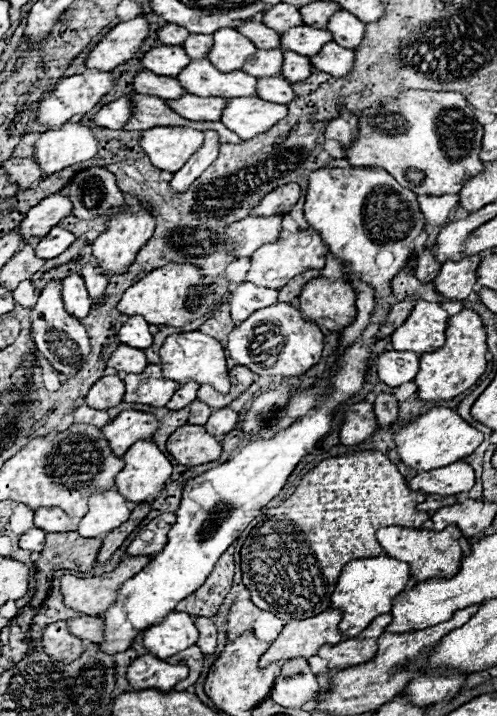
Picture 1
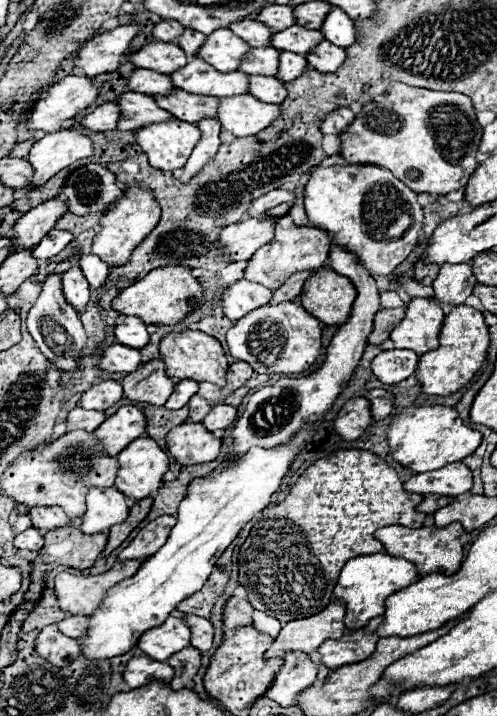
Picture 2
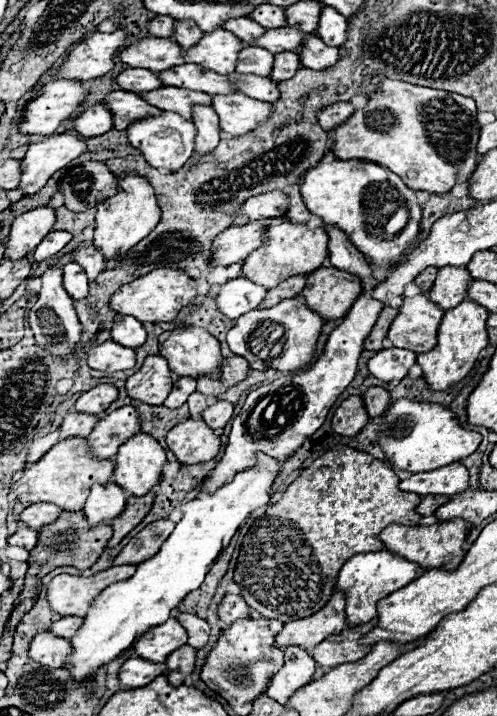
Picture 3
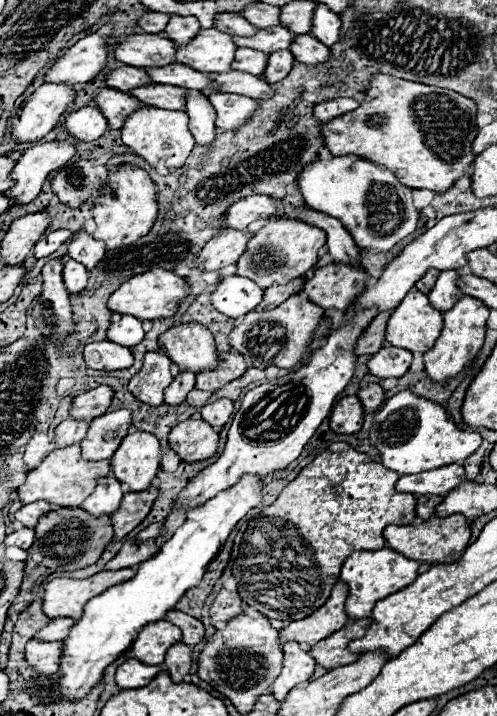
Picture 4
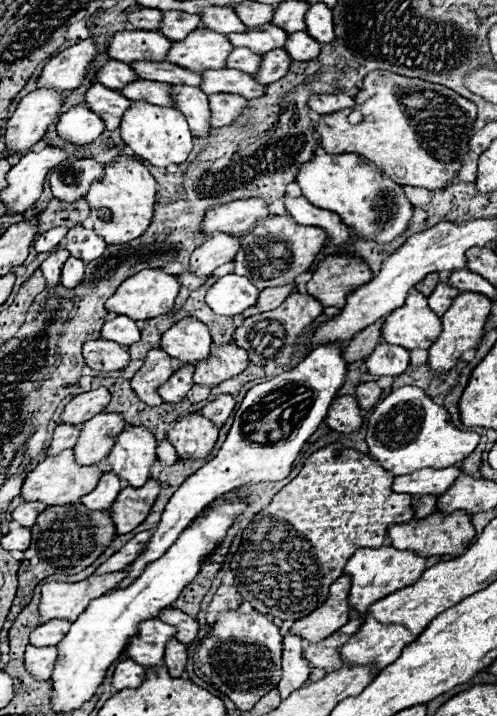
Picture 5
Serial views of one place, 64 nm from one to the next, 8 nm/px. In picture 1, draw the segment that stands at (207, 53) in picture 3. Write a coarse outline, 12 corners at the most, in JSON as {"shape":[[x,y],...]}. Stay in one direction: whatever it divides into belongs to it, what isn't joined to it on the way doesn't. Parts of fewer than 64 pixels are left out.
{"shape":[[234,28],[212,34],[208,60],[220,72],[240,70],[256,52]]}

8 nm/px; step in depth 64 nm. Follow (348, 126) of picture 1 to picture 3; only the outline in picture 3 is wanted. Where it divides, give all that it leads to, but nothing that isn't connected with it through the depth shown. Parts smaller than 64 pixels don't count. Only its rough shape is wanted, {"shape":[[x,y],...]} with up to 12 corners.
{"shape":[[332,104],[318,110],[318,124],[324,130],[332,130],[342,124],[354,106]]}

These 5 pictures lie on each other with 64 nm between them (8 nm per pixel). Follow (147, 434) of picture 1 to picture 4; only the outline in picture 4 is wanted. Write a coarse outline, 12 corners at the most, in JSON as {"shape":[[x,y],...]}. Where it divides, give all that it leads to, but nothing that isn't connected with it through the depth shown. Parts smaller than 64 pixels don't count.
{"shape":[[130,410],[96,416],[80,442],[88,462],[110,460],[132,428]]}

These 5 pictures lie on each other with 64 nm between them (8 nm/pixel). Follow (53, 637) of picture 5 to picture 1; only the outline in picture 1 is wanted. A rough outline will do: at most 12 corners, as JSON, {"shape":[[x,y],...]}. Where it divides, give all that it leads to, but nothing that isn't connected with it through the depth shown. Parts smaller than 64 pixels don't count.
{"shape":[[78,616],[66,620],[74,636],[86,642],[104,638],[98,616]]}

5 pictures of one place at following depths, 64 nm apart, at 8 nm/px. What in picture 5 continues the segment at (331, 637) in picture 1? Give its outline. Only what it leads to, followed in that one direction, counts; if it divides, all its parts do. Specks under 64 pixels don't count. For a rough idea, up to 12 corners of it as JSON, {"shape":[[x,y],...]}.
{"shape":[[340,576],[330,596],[292,634],[320,642],[348,622],[352,580]]}

